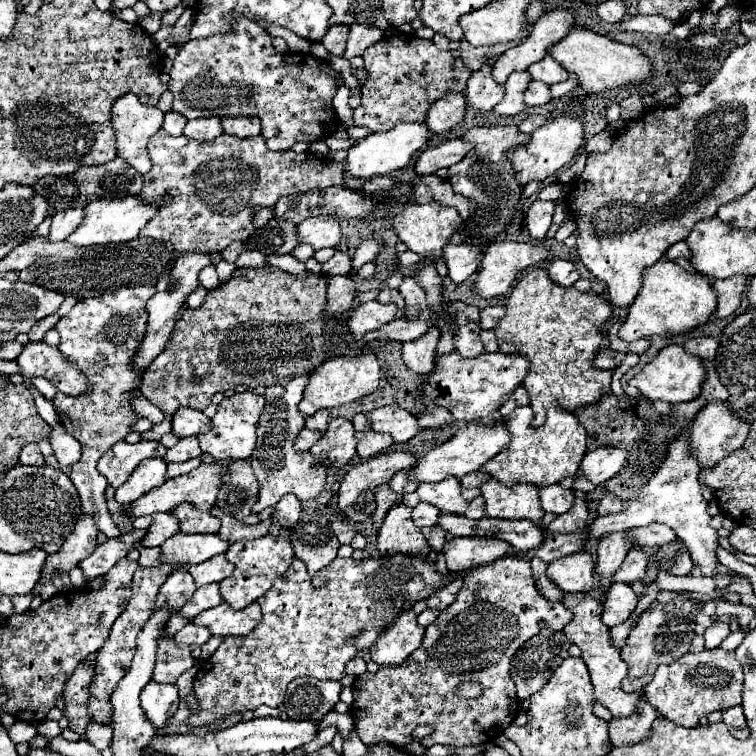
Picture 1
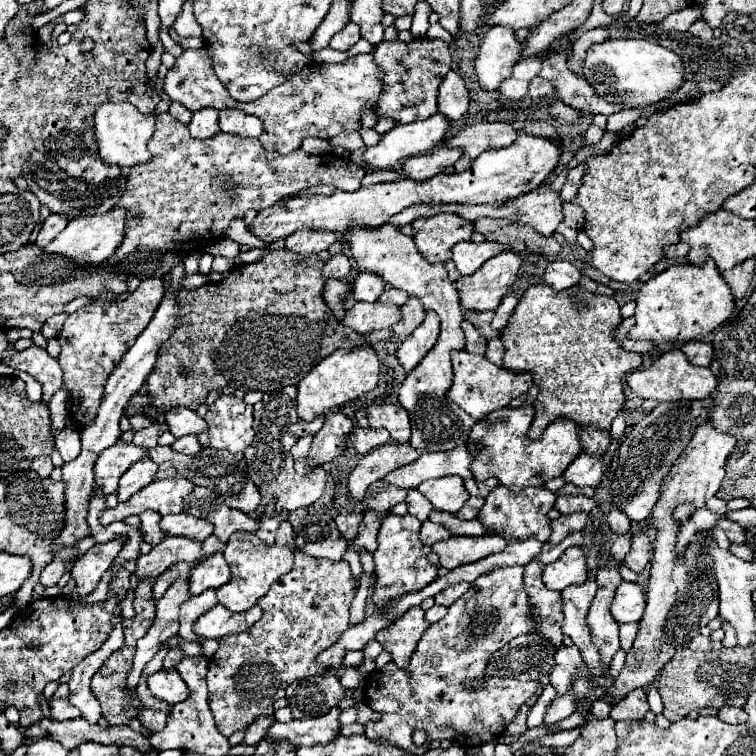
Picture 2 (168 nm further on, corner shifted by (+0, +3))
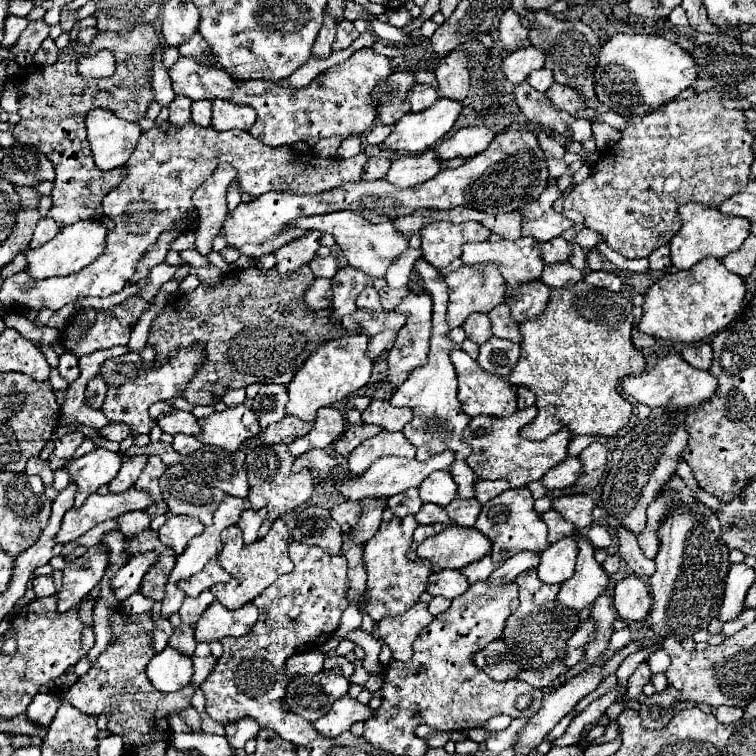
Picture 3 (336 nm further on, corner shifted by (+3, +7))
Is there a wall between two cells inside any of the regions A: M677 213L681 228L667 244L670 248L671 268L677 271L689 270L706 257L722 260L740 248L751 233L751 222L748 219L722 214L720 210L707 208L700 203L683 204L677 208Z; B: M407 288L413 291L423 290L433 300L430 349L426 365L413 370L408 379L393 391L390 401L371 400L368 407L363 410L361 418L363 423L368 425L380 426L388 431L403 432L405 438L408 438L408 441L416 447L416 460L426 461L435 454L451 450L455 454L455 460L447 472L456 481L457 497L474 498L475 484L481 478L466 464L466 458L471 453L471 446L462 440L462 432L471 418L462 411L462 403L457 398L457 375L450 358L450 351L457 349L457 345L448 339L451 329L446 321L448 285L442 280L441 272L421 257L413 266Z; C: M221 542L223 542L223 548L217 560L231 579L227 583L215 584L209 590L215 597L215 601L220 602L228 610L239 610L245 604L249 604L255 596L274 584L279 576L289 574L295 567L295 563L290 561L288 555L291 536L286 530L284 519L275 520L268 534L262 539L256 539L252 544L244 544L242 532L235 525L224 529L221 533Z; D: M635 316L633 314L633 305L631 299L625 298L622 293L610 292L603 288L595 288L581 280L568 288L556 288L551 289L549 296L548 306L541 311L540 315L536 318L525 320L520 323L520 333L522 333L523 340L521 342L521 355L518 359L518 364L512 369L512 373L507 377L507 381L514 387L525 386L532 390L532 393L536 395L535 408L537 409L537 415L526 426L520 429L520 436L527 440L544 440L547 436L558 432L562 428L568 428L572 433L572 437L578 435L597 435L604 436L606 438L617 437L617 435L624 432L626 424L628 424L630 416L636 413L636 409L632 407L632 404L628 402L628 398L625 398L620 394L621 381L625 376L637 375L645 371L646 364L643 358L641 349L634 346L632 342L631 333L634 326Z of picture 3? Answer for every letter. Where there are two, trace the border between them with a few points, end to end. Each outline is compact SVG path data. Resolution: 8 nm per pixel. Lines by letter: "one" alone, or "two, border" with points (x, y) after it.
A: one
B: two, border (389, 402), (396, 406), (406, 406), (411, 410), (412, 416), (403, 426), (402, 430)
C: one
D: one

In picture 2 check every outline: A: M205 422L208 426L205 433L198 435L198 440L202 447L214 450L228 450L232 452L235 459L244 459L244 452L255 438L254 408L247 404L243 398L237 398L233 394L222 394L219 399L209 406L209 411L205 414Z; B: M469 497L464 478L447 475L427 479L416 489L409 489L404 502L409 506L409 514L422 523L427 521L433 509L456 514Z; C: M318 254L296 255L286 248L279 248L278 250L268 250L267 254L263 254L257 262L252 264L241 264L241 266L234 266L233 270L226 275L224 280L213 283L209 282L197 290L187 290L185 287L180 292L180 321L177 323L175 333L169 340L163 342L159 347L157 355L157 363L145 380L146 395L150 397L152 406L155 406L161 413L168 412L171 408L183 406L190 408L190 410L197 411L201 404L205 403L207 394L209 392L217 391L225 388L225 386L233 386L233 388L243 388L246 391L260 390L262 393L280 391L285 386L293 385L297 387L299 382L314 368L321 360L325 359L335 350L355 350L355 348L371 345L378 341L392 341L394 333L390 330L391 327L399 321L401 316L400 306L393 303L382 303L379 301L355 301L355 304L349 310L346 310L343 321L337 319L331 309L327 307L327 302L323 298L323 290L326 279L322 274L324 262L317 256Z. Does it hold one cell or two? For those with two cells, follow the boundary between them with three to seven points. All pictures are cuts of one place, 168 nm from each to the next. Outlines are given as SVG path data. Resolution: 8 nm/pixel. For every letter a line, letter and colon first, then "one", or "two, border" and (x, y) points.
A: one
B: two, border (416, 488), (425, 498), (433, 508)
C: two, border (341, 321), (358, 333), (363, 334), (381, 328), (389, 329)

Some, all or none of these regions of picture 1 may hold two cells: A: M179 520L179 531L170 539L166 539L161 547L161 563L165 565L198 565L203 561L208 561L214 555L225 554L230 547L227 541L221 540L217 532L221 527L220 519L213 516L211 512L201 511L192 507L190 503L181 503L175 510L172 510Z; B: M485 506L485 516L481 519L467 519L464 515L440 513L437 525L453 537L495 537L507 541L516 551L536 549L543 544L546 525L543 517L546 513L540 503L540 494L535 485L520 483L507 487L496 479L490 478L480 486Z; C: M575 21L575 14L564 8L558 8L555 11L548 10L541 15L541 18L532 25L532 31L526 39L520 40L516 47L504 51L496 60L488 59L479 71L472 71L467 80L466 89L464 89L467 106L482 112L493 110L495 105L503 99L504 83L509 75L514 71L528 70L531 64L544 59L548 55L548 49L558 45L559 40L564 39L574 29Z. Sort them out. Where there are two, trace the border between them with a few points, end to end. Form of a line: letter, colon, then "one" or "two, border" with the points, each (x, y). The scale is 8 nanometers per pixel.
A: two, border (180, 529), (182, 532), (188, 533), (216, 533)
B: two, border (485, 516), (527, 519), (545, 530)
C: two, border (493, 61), (492, 77), (503, 84)

